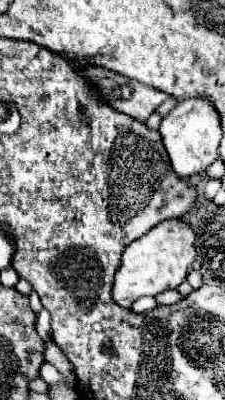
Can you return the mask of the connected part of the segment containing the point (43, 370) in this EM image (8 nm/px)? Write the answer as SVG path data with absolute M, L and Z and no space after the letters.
M44 362L42 366L40 366L40 370L38 370L38 376L46 382L46 384L56 384L56 382L64 382L64 378L60 376L60 372L56 372L54 370L54 366L52 364L48 364L48 362Z

